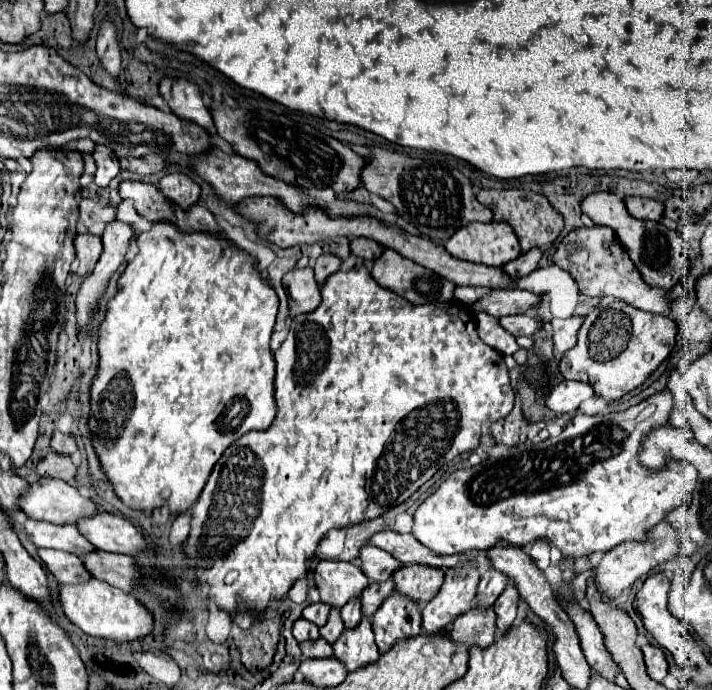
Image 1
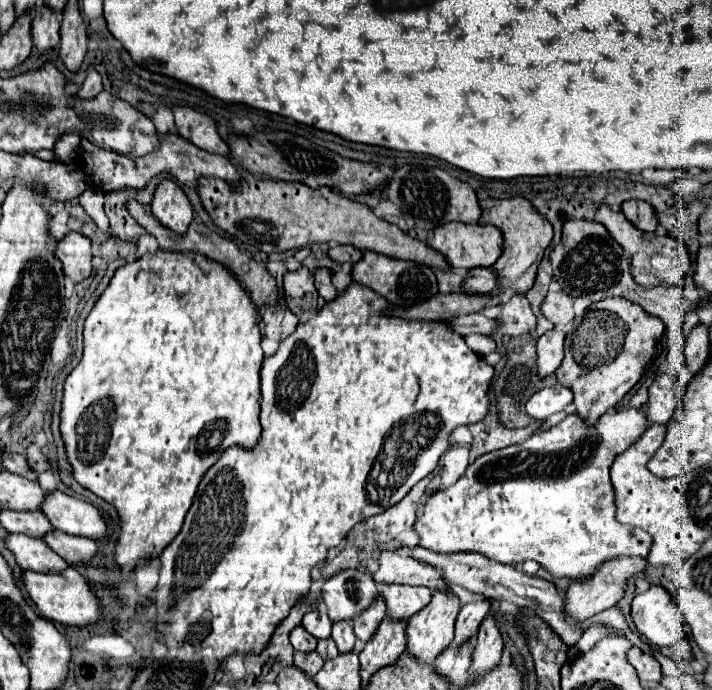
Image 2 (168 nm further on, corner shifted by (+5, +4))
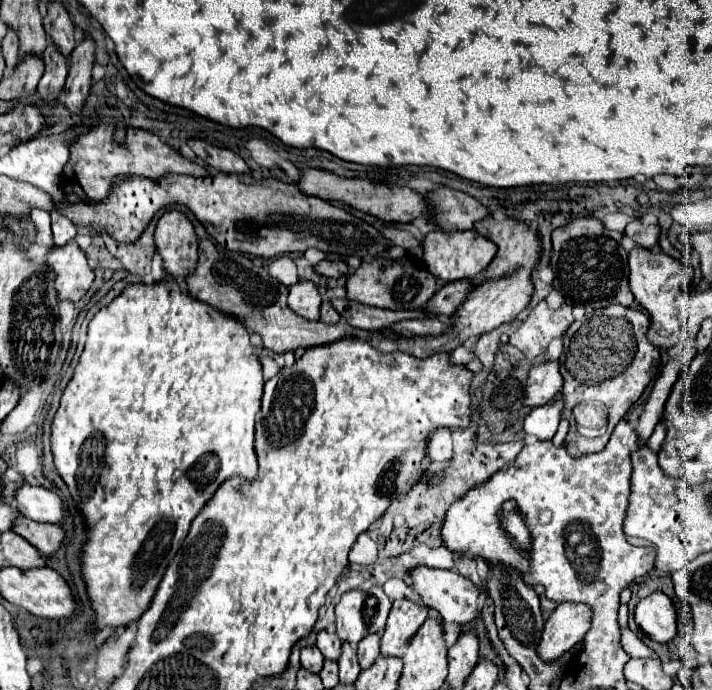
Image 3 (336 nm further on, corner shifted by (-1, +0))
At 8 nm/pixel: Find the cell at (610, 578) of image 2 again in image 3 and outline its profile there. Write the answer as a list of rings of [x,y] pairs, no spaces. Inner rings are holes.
[[[562,602],[546,620],[538,644],[540,658],[552,662],[584,638],[592,624],[592,608],[582,602]]]

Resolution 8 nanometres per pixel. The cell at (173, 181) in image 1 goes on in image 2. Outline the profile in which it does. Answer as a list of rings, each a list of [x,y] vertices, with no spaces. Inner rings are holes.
[[[162,180],[156,188],[152,216],[162,222],[164,228],[176,234],[186,234],[188,224],[192,222],[192,206],[174,180]]]

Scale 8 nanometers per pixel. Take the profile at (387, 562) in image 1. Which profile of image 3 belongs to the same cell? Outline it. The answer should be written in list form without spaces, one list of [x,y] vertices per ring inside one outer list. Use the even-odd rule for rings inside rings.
[[[420,566],[420,568],[412,568],[408,572],[410,578],[410,588],[414,594],[420,596],[420,600],[424,604],[428,604],[430,608],[434,608],[436,612],[440,612],[444,622],[460,622],[460,624],[468,624],[478,616],[478,588],[464,576],[460,576],[458,572],[452,570],[440,570],[440,568],[428,568],[428,566]]]

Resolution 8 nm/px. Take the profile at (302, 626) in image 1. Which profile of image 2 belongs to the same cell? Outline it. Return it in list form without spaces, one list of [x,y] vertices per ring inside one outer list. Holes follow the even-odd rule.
[[[298,626],[298,628],[294,628],[292,634],[290,634],[290,642],[292,642],[294,650],[312,652],[312,650],[316,650],[316,642],[318,642],[318,640],[314,640],[314,636],[310,636],[302,626]]]

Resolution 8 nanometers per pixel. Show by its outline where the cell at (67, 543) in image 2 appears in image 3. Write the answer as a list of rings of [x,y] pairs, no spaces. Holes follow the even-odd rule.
[[[20,516],[20,520],[16,520],[12,530],[16,530],[20,536],[24,536],[44,556],[52,556],[54,552],[58,552],[60,546],[64,544],[64,540],[66,540],[66,534],[60,526],[40,524],[40,522],[28,520],[24,516]]]

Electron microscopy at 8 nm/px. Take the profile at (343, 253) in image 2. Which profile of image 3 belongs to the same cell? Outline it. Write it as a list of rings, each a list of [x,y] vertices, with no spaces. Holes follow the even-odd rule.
[[[322,260],[320,264],[316,264],[316,272],[328,278],[338,278],[338,274],[348,274],[348,264],[346,262],[330,262],[330,260]]]

